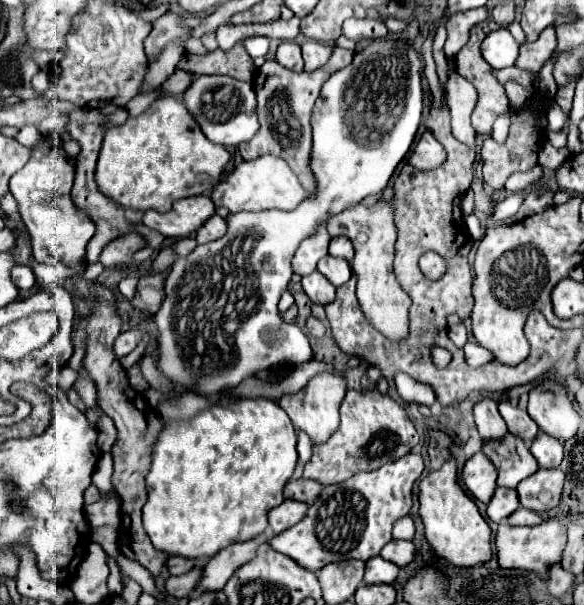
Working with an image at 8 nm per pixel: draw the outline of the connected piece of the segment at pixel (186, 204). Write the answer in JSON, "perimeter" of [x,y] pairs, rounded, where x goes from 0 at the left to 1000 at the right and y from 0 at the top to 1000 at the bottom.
{"perimeter":[[[327,324],[303,331],[283,354],[255,347],[245,354],[245,370],[276,383],[283,393],[317,393],[337,383],[337,377],[368,354],[368,337],[358,324]]]}

